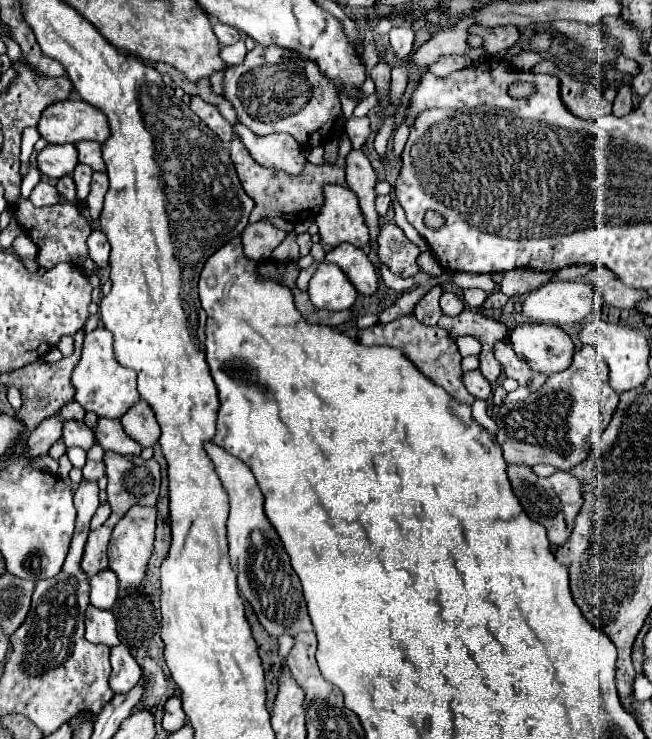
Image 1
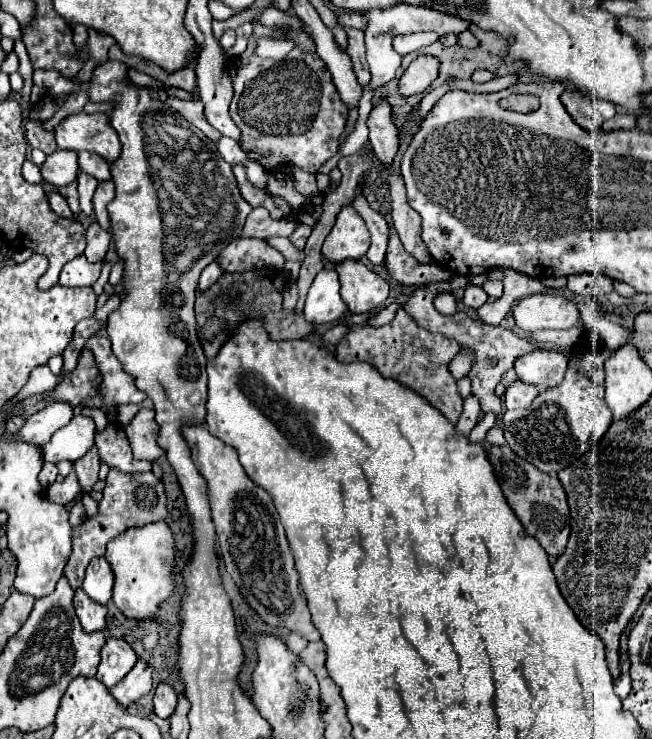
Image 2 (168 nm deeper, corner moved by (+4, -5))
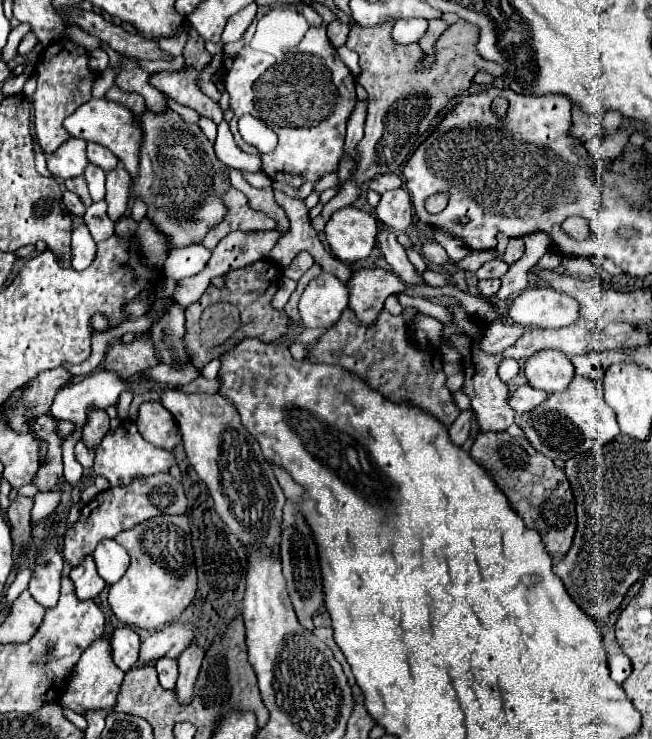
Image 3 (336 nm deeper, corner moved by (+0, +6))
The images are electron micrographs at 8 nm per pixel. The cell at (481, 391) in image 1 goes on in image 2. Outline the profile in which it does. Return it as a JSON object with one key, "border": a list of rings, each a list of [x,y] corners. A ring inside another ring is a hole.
{"border":[[[468,395],[468,397],[464,399],[464,411],[462,411],[462,415],[460,415],[458,423],[456,423],[458,431],[460,431],[462,435],[468,435],[468,433],[474,429],[474,425],[478,423],[480,413],[482,413],[482,409],[480,409],[480,403],[478,403],[476,395]]]}

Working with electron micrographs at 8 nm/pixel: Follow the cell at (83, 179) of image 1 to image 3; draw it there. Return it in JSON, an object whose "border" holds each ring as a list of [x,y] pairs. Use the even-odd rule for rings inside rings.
{"border":[[[90,164],[84,172],[84,178],[88,182],[88,188],[90,188],[90,196],[94,202],[100,202],[104,200],[104,180],[106,180],[106,172],[94,164]]]}

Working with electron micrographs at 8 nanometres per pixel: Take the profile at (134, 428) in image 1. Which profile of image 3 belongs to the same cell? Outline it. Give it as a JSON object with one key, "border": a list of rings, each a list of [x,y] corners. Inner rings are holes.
{"border":[[[144,402],[140,406],[140,414],[136,420],[140,434],[146,442],[154,444],[156,448],[174,450],[182,442],[182,436],[172,420],[172,414],[160,402]]]}

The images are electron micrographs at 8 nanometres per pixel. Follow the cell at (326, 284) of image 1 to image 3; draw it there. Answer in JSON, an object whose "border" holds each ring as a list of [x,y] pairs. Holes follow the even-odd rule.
{"border":[[[324,272],[312,280],[298,302],[300,320],[306,328],[330,328],[348,306],[348,290],[336,276]]]}

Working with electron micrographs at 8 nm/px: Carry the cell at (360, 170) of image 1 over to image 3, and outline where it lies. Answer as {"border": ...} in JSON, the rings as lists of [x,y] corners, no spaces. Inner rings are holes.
{"border":[[[384,230],[384,232],[378,236],[378,240],[380,240],[380,246],[382,246],[382,252],[384,252],[386,262],[392,266],[394,274],[396,274],[400,280],[404,280],[404,282],[408,282],[408,284],[416,284],[416,286],[424,286],[424,284],[426,284],[424,278],[422,278],[422,276],[416,272],[416,268],[410,264],[404,248],[396,242],[396,236],[394,236],[394,234],[390,234],[390,232]]]}

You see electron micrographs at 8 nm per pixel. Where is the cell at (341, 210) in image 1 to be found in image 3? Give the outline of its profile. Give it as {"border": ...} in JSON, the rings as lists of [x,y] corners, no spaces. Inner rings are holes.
{"border":[[[352,206],[338,210],[324,228],[330,250],[342,262],[368,258],[376,242],[376,232],[376,218]]]}

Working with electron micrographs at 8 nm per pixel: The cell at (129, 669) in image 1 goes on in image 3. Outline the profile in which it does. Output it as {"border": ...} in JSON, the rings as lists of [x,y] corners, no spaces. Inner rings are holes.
{"border":[[[122,626],[122,628],[116,628],[112,632],[112,656],[114,656],[114,664],[120,668],[120,670],[130,670],[132,666],[136,666],[138,662],[138,654],[140,654],[140,636]]]}

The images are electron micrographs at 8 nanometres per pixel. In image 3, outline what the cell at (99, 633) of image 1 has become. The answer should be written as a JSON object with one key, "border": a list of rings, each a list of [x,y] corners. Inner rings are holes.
{"border":[[[88,554],[78,566],[74,566],[68,576],[70,576],[70,580],[72,580],[74,588],[76,588],[76,594],[82,600],[96,598],[102,592],[102,588],[106,586],[106,582],[96,572],[96,564],[94,564],[92,554]]]}

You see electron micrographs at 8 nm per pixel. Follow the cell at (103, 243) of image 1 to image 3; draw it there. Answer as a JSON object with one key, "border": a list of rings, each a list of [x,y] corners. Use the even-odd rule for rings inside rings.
{"border":[[[94,202],[86,214],[84,214],[84,222],[90,228],[90,234],[96,242],[100,240],[108,240],[114,234],[114,222],[108,218],[106,214],[106,202]]]}

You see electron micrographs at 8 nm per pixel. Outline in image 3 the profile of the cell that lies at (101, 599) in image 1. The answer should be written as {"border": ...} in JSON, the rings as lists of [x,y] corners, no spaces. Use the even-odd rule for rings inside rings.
{"border":[[[102,540],[92,552],[92,556],[96,560],[98,574],[108,586],[118,582],[128,568],[128,554],[116,540]]]}

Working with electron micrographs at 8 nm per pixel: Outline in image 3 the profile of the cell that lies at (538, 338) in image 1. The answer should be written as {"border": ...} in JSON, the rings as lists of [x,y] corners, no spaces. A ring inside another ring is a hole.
{"border":[[[544,350],[526,362],[526,378],[532,388],[540,388],[546,394],[564,392],[574,380],[574,366],[562,352]]]}

